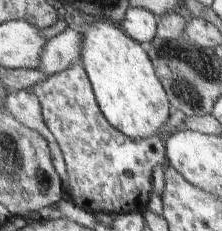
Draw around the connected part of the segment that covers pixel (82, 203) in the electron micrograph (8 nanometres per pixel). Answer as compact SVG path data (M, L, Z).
M79 63L29 91L39 98L44 122L64 153L68 177L65 193L73 204L89 214L142 214L151 190L153 164L163 160L163 152L155 152L161 139L157 135L133 139L114 128L100 110L88 73Z

